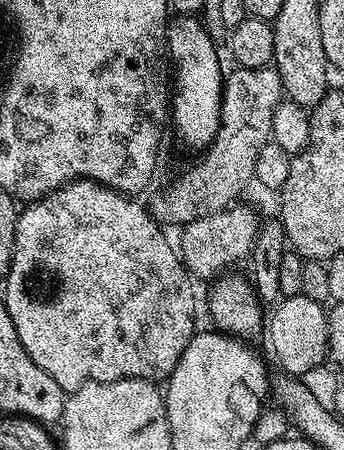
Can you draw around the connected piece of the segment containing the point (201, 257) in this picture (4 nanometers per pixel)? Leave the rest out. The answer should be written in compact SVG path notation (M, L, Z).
M237 203L220 213L202 219L194 219L189 225L179 230L178 252L180 260L192 274L193 278L208 277L215 279L227 274L235 265L249 260L252 255L252 244L256 239L258 220L244 203Z

